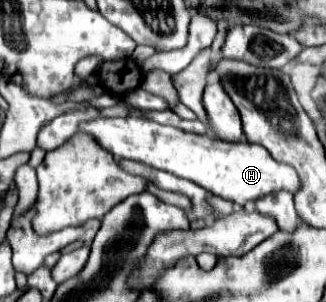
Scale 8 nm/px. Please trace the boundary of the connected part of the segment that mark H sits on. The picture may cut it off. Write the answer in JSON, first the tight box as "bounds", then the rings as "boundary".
{"bounds":[81,117,299,205],"boundary":[[[117,117],[117,119],[95,119],[83,123],[81,131],[93,135],[101,147],[113,153],[115,159],[133,159],[155,169],[173,173],[175,177],[185,177],[213,195],[225,197],[237,205],[247,201],[257,201],[263,195],[275,191],[299,189],[299,177],[289,165],[277,163],[269,151],[255,143],[229,143],[221,139],[211,139],[209,135],[185,133],[175,127],[165,127],[149,119],[139,117]]]}

